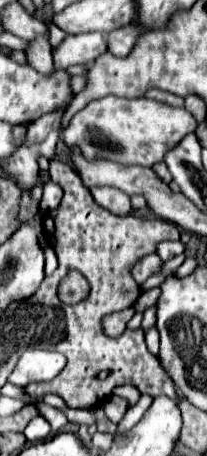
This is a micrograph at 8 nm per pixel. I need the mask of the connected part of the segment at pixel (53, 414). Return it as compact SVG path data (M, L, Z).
M39 401L39 403L23 403L23 405L35 405L35 407L39 409L39 415L45 417L45 419L49 421L49 425L53 427L53 433L59 433L59 431L69 423L63 411L59 411L59 409L55 409L55 407L49 407L49 405L41 403L41 401Z

